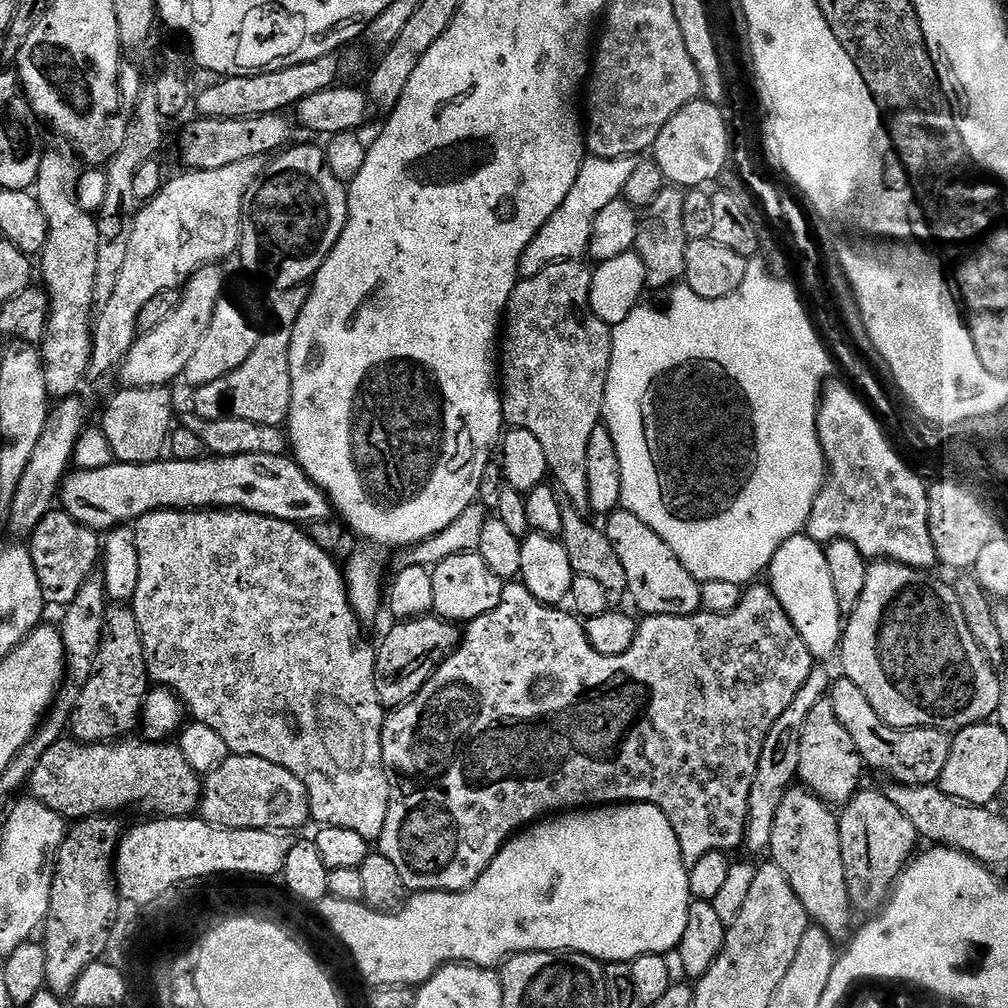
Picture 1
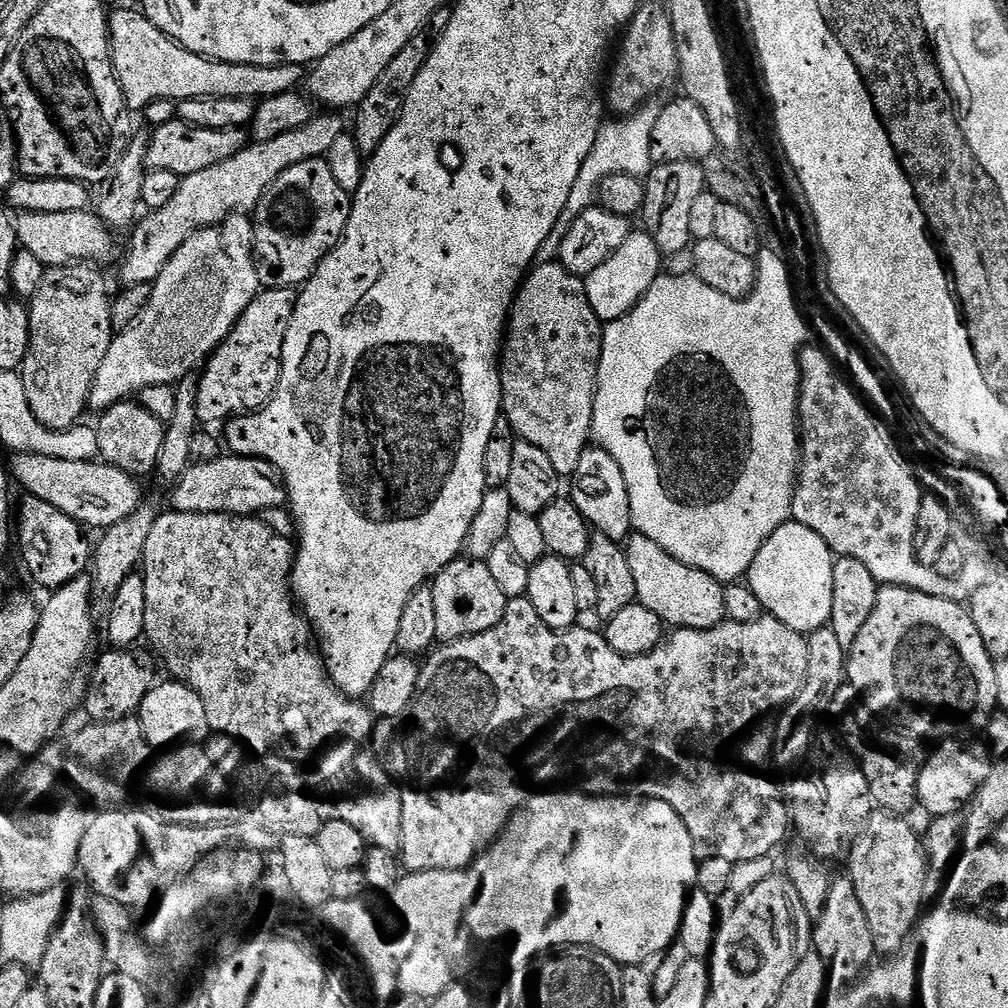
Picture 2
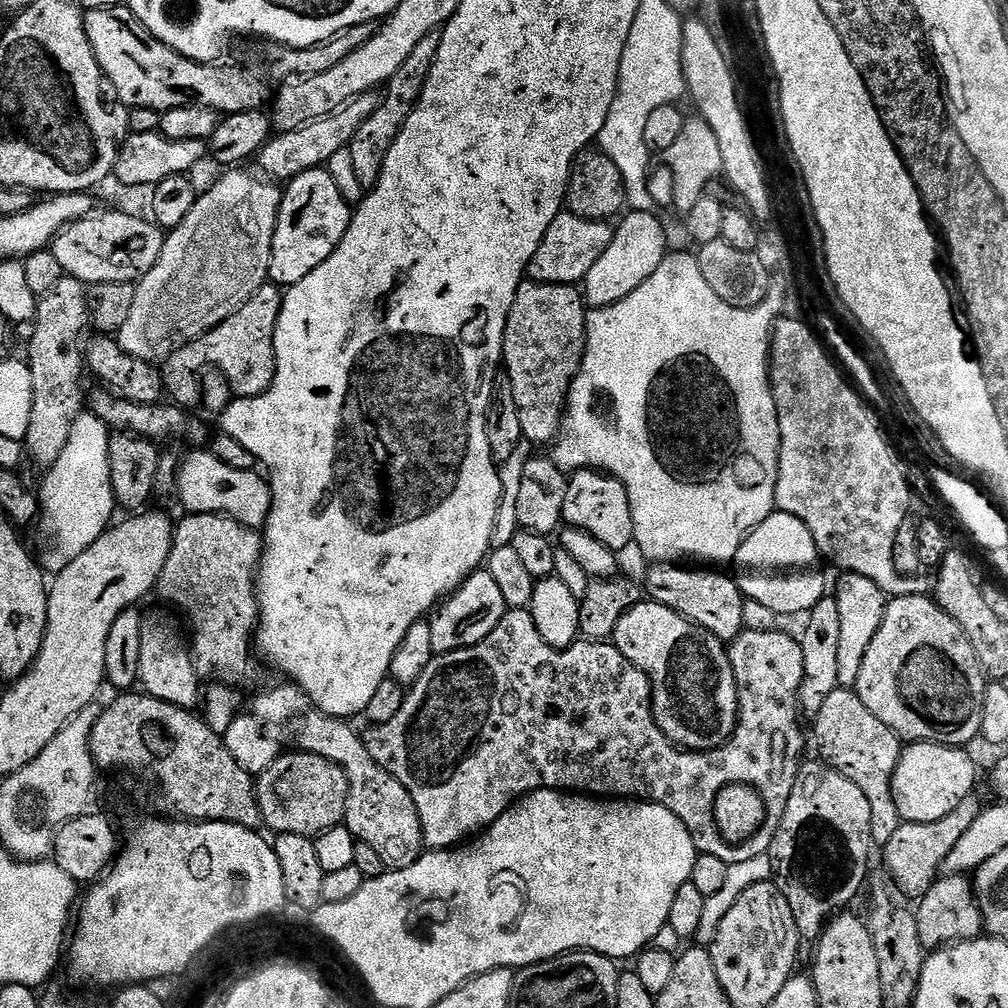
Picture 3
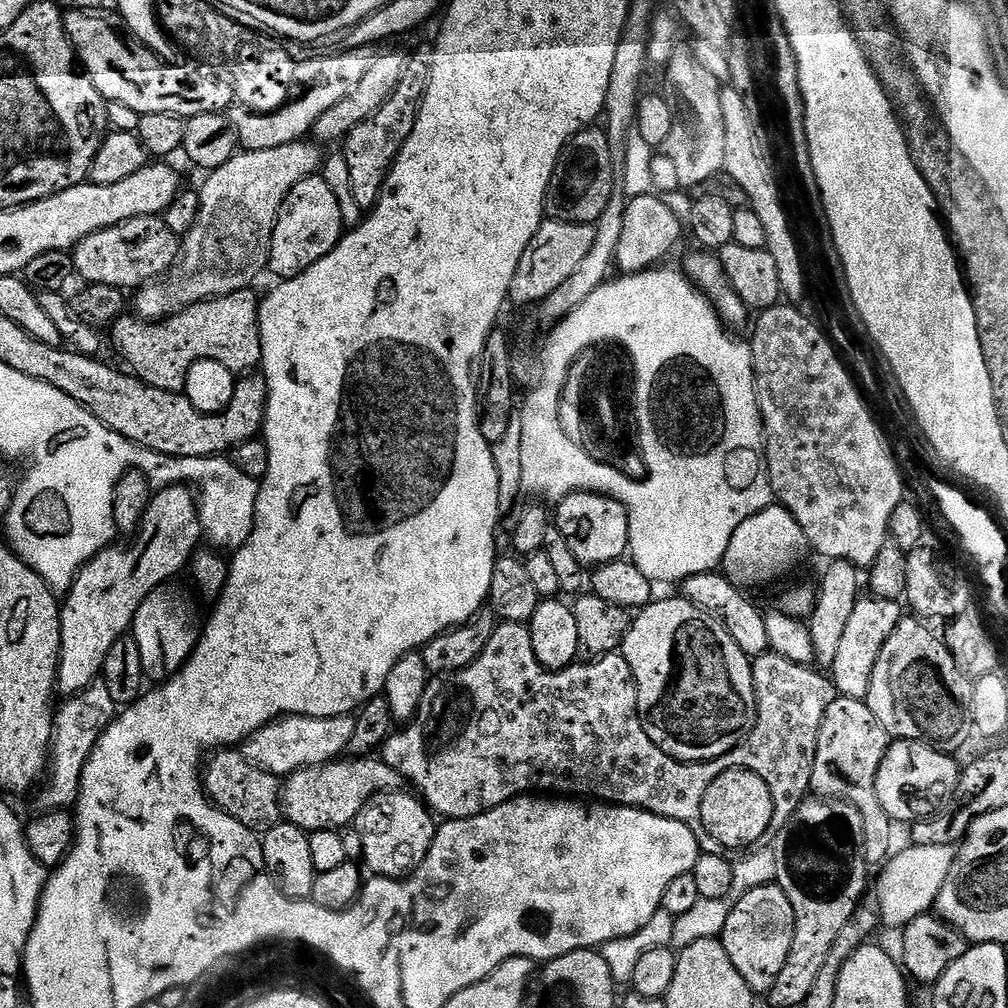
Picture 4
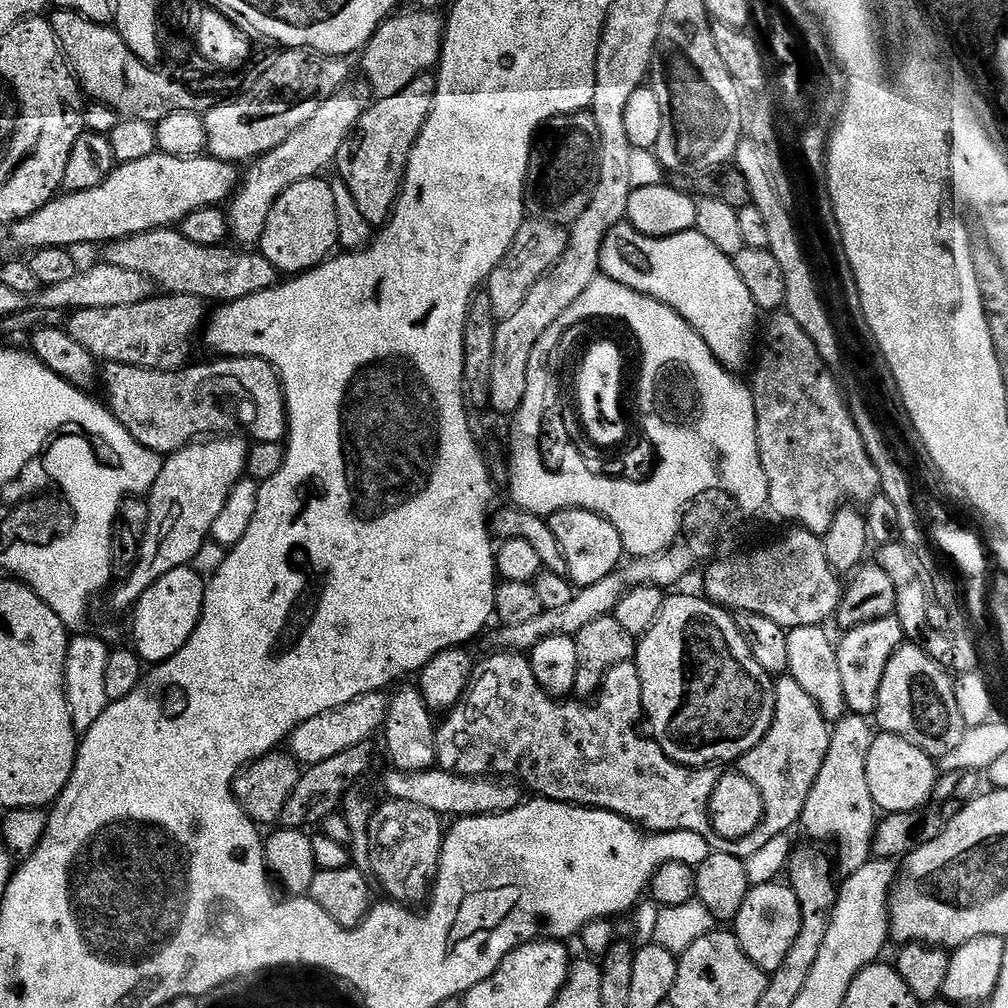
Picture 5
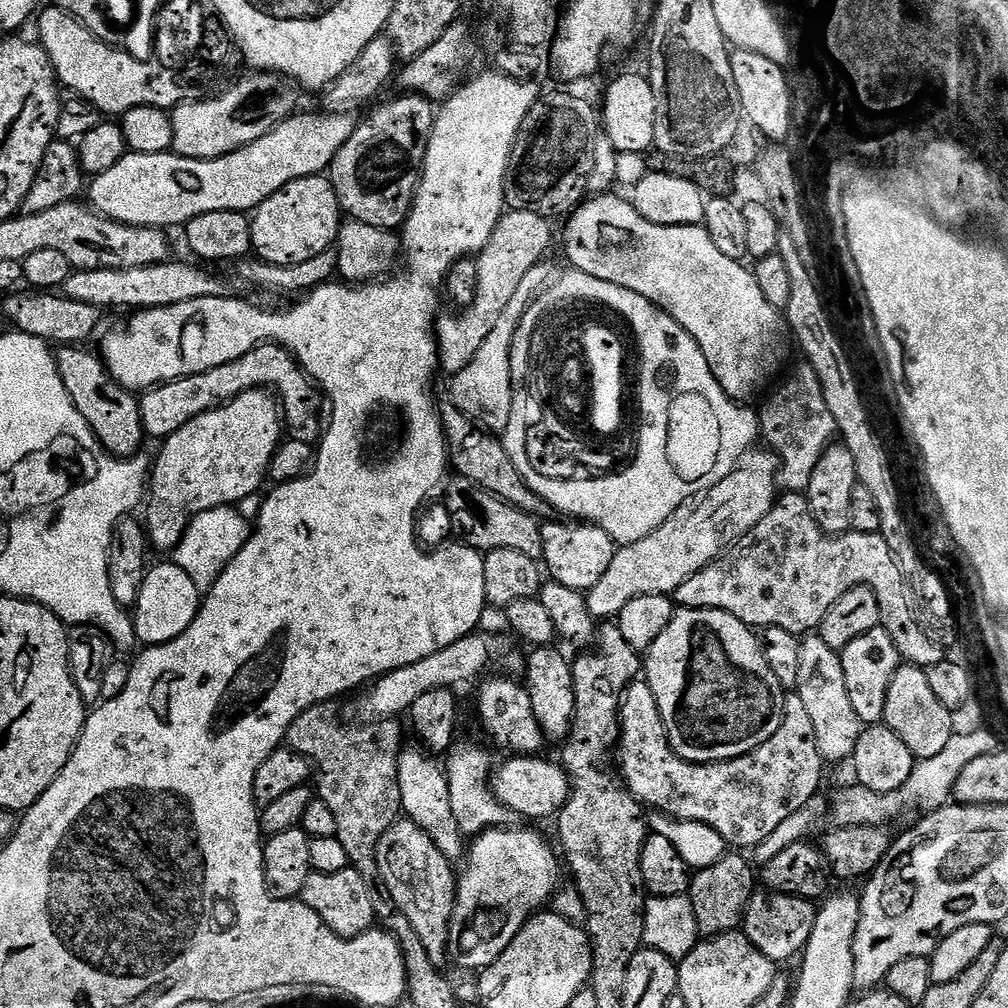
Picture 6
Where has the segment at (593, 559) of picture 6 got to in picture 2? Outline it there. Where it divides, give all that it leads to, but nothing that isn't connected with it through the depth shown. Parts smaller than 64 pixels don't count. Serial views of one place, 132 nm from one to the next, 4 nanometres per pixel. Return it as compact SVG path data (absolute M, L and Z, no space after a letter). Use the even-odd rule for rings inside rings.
M589 446L578 462L578 470L570 478L572 492L570 499L578 506L578 514L586 518L592 532L606 534L607 538L617 542L627 541L633 535L634 525L630 510L630 490L626 478L622 478L622 466L604 448Z

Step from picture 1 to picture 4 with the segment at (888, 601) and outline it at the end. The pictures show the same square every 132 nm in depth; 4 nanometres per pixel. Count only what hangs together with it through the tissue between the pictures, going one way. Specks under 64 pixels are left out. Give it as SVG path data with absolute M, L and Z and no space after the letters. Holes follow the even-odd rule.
M902 618L898 622L898 626L894 630L894 634L890 634L890 638L886 638L886 646L882 646L882 654L878 654L878 662L874 666L874 678L870 678L870 694L867 703L870 710L874 714L874 718L878 718L878 722L882 722L882 726L888 731L892 740L920 740L923 744L928 744L932 748L937 748L940 752L956 754L956 751L963 746L968 740L968 735L973 735L972 726L972 684L970 677L960 669L958 662L953 658L952 651L948 648L947 643L943 639L940 640L931 632L929 625L919 618Z

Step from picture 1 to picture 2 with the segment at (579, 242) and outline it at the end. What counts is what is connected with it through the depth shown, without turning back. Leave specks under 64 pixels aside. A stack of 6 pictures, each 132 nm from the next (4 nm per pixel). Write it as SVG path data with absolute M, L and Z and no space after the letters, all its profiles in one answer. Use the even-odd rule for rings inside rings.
M649 102L641 104L629 116L612 118L612 121L609 119L601 123L598 138L590 149L590 154L586 154L586 162L582 162L582 170L576 183L577 189L581 193L595 193L601 182L610 174L647 177L654 167L650 154L650 134L654 134L654 122L658 122L660 110L659 103Z

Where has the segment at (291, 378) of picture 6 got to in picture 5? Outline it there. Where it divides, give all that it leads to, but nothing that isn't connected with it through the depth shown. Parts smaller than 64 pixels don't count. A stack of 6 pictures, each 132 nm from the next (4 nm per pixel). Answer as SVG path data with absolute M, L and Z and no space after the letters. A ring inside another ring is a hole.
M230 356L216 358L213 364L194 364L175 372L104 364L98 376L99 383L104 383L103 403L116 421L126 426L134 442L161 454L177 452L201 438L231 433L232 416L244 424L253 441L279 444L287 437L284 388L270 362L257 356Z

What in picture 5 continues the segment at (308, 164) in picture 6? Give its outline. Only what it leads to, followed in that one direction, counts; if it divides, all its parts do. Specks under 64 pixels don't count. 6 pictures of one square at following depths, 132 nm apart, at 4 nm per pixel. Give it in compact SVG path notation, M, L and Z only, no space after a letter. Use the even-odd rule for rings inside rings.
M157 154L139 162L117 164L108 179L94 186L94 190L57 195L45 208L16 221L10 232L13 242L27 250L71 249L72 244L104 246L126 236L179 225L199 208L223 205L235 193L241 179L237 165L213 160L207 154L190 158Z

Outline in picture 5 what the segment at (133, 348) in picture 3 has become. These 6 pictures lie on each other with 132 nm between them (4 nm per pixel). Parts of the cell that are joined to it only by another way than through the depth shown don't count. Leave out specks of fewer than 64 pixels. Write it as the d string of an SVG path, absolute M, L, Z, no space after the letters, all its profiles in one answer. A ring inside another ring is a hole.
M349 90L335 92L306 122L306 126L298 126L282 146L270 150L264 156L251 161L252 168L243 173L242 179L227 205L228 230L231 239L237 240L240 246L259 245L262 230L266 228L266 218L278 202L278 198L287 188L303 180L314 180L321 175L323 168L331 169L348 136L356 129L360 116L364 113L365 101L360 101Z

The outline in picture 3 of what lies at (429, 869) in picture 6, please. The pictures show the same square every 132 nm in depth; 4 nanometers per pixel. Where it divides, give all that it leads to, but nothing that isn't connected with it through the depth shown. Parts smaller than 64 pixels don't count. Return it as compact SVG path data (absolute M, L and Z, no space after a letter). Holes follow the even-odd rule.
M280 683L284 684L276 684L258 693L251 711L259 720L282 726L287 739L289 736L299 751L318 754L339 764L348 779L348 801L343 823L359 843L371 846L382 857L385 869L410 866L425 851L426 845L414 798L410 798L406 786L402 786L398 778L382 770L382 766L370 758L363 735L359 731L356 733L348 720L322 715L313 708L310 698L297 684Z

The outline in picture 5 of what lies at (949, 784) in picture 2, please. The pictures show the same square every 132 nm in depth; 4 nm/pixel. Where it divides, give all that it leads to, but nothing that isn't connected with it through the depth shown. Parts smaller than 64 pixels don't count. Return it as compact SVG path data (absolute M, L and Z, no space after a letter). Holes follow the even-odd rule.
M889 732L873 735L872 745L866 754L866 786L870 786L870 798L874 798L881 813L906 812L915 814L919 808L927 809L936 789L938 764L918 746L906 742Z

